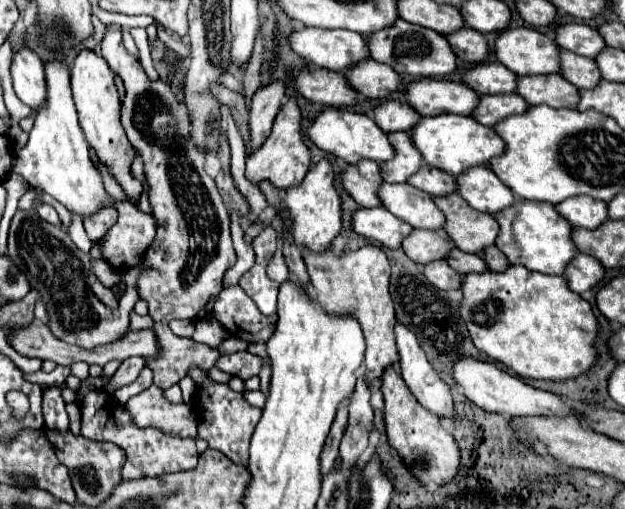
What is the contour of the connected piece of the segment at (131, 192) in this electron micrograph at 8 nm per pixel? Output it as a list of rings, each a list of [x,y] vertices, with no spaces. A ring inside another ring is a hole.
[[[81,51],[71,69],[71,89],[73,89],[73,101],[77,107],[77,115],[79,115],[79,125],[85,133],[89,147],[95,151],[97,161],[103,167],[107,167],[107,171],[121,185],[121,189],[129,197],[129,201],[133,205],[139,205],[139,197],[143,193],[143,183],[131,173],[131,163],[135,159],[135,151],[121,125],[121,99],[119,99],[119,91],[115,85],[115,77],[113,77],[109,65],[105,63],[105,59],[101,59],[93,51]]]

